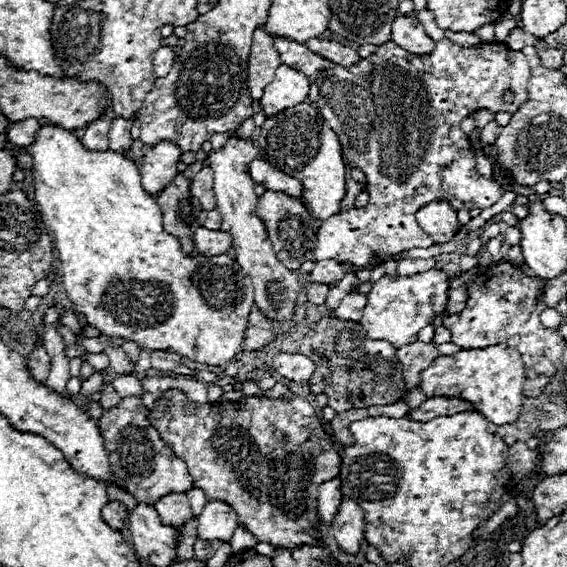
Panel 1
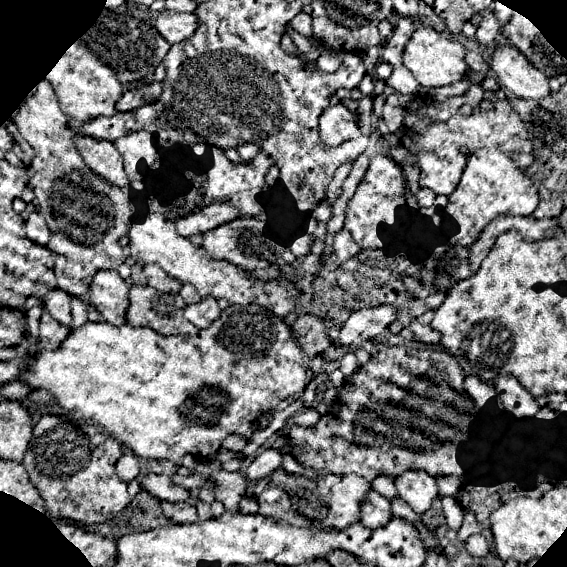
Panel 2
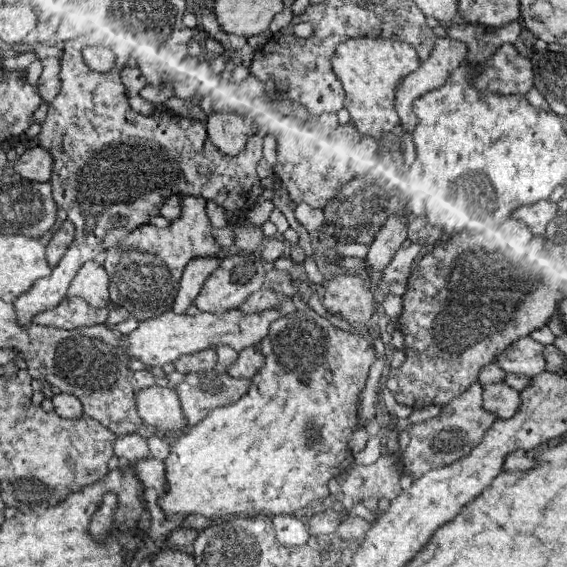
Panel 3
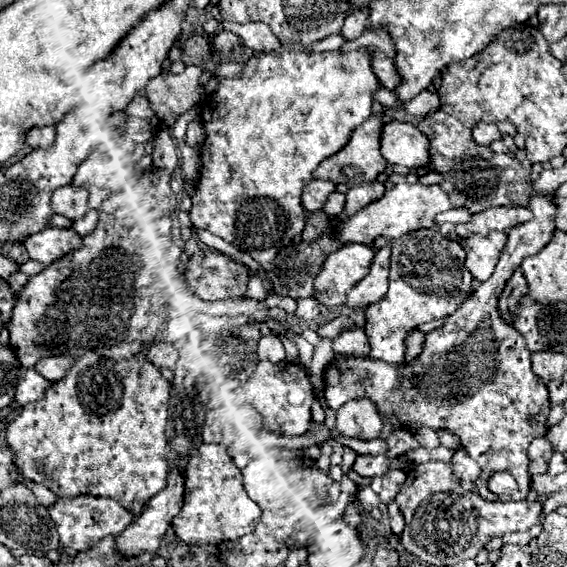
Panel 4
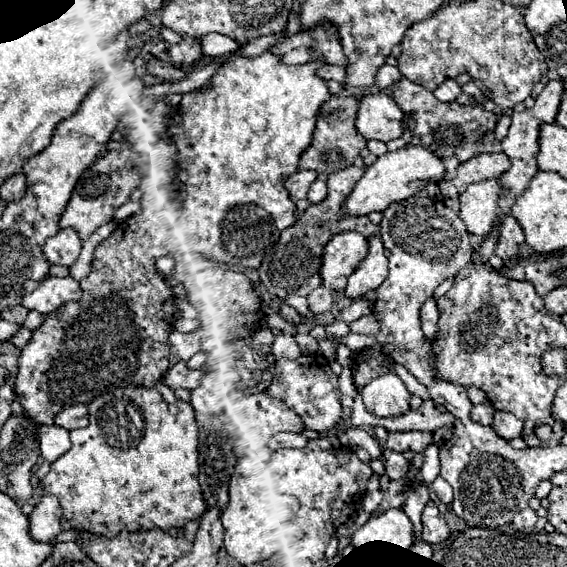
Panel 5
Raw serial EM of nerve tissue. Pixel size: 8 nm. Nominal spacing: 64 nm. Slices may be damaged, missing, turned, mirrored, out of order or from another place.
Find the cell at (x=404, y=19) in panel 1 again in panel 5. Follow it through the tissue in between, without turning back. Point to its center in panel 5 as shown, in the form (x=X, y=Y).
(x=562, y=299)

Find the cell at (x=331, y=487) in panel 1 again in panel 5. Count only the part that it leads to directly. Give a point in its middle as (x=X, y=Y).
(x=75, y=417)

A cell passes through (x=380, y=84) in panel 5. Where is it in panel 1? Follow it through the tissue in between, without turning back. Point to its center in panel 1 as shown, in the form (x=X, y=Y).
(x=118, y=132)

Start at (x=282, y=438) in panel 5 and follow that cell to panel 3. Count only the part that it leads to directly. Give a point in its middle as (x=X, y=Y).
(x=327, y=125)

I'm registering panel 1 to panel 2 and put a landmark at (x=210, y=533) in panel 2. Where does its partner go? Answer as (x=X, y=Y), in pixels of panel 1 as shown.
(x=47, y=392)

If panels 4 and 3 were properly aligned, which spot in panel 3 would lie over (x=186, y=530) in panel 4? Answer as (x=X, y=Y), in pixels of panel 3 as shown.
(x=404, y=53)

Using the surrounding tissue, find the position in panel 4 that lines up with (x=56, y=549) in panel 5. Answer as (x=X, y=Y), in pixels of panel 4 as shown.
(x=8, y=495)

